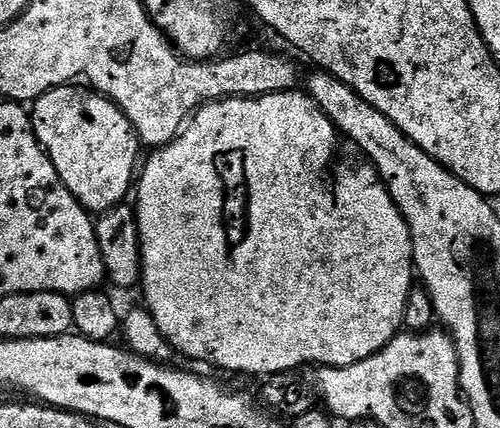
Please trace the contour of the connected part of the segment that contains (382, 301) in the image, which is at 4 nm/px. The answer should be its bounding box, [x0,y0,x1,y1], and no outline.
[136,89,416,377]

